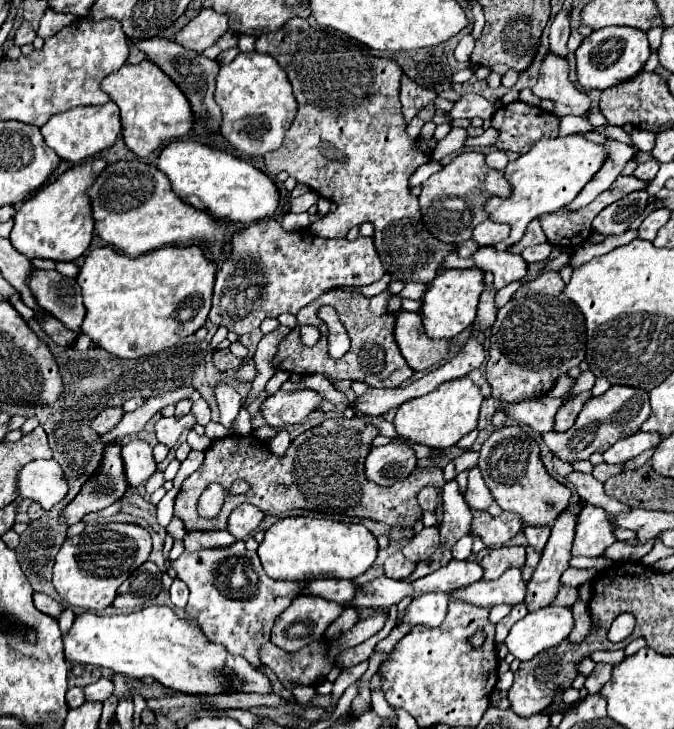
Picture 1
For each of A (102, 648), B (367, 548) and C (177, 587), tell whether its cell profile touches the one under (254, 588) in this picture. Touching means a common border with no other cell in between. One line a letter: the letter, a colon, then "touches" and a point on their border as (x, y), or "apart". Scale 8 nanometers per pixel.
A: touches (225, 647)
B: touches (270, 576)
C: touches (188, 589)

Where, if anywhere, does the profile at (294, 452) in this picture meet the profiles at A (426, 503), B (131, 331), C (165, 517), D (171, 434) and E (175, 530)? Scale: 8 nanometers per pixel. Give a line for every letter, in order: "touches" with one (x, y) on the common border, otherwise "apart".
A: touches (417, 493)
B: apart
C: touches (175, 502)
D: apart
E: touches (181, 522)

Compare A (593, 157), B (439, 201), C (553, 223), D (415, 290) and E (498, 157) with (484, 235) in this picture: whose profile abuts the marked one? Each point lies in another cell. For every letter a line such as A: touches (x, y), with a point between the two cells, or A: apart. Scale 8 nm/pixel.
A: touches (503, 222)
B: touches (477, 224)
C: apart
D: apart
E: apart

